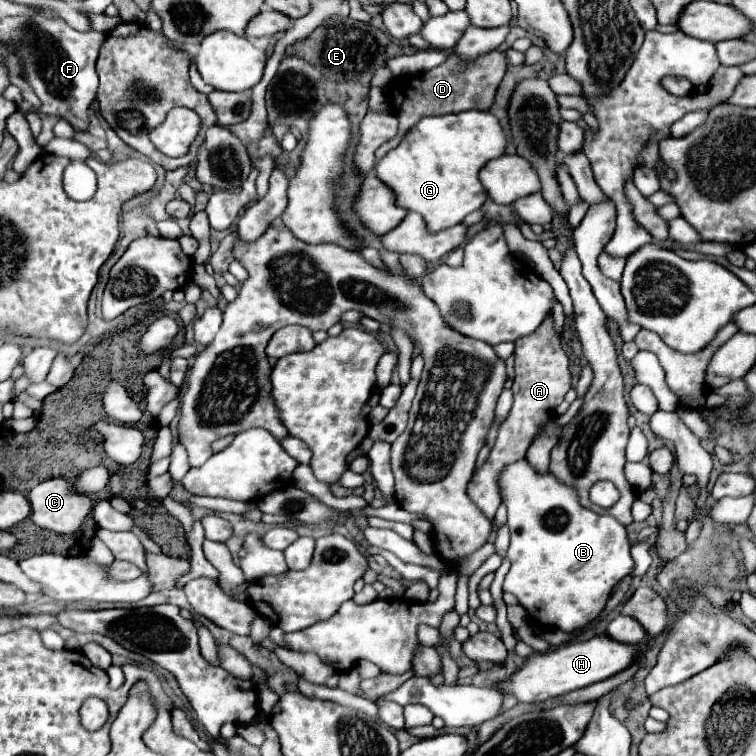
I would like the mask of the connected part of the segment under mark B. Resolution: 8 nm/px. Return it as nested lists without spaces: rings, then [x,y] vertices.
[[[525,459],[503,469],[499,487],[507,503],[507,525],[511,531],[511,545],[507,551],[511,569],[505,575],[503,589],[513,593],[527,613],[547,611],[547,617],[541,617],[545,627],[557,627],[565,633],[571,633],[595,621],[597,615],[605,609],[613,587],[633,569],[627,529],[615,517],[597,515],[591,509],[579,505],[573,487],[559,483],[551,473],[539,475]]]

